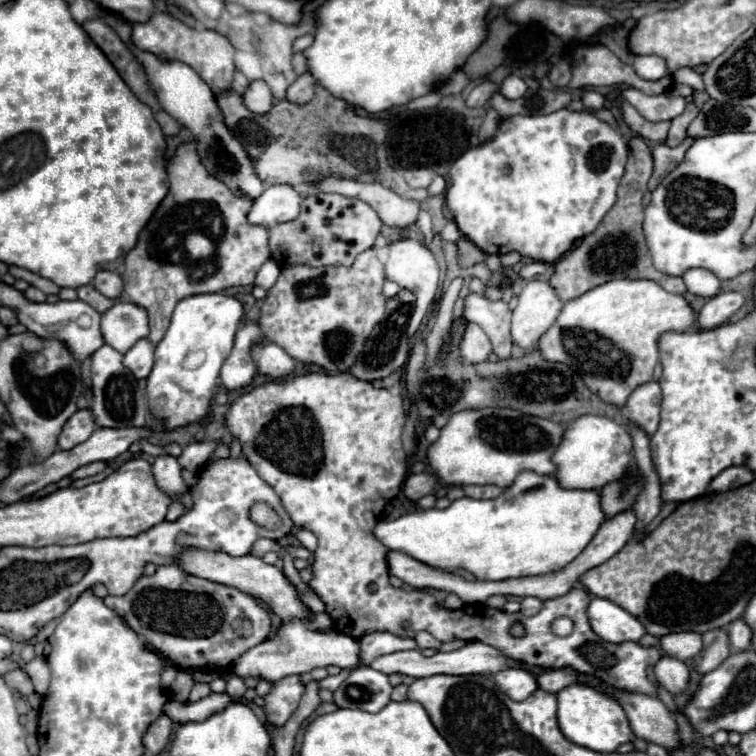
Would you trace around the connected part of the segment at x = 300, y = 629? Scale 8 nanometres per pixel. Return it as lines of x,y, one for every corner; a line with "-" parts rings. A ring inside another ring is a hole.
302,619
282,621
278,631
270,639
266,639
264,643
248,649
244,655
240,655
238,659
234,659
226,667
216,667
216,665
208,665
208,667
178,667
166,655
156,651
156,647
152,647
150,643
144,643
144,645
146,645
148,651
156,653
168,667
176,667
176,669
188,673
198,683
210,683
216,677
228,679
232,675
242,677
242,679
254,677
254,679
266,679
266,681
280,681
280,679
284,679
288,675
300,675
300,673
312,671
314,667
328,667
328,665
338,665
342,669
354,669
354,667
358,667
358,655
360,655
358,639
348,637
348,635
338,633
338,631
332,631
328,635
310,631
310,629
306,629

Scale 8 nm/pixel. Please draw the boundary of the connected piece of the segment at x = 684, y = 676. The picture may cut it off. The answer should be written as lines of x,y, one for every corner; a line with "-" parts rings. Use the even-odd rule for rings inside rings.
662,657
654,665
654,675
660,685
664,685
670,693
680,693
688,685
688,669
682,661
672,659
672,657

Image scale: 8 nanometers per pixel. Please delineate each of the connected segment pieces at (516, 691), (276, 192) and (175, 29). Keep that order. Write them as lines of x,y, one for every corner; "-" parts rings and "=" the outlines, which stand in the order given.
504,669
496,673
494,679
496,679
496,687
500,687
504,695
516,701
524,701
528,695
532,695
538,689
534,675
524,669
=
272,185
254,201
248,221
270,229
296,219
296,215
300,215
300,203
302,195
292,185
=
156,13
156,15
152,15
152,19
148,23
132,25
132,43
142,51
154,53
162,61
182,61
182,63
190,65
208,83
208,87
212,89
214,95
232,91
232,77
236,71
236,67
234,67
236,49
224,35
220,35
216,31
208,31
208,29
196,31
196,29
184,25
182,21
172,19
166,13

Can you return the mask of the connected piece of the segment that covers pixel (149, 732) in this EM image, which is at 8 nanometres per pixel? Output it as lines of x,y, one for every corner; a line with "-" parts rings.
160,715
160,719
156,719
154,723
150,723
150,727
144,733
144,753
146,755
158,755
170,737
170,729
172,729
172,719
166,715

